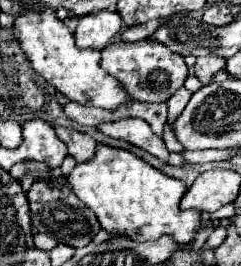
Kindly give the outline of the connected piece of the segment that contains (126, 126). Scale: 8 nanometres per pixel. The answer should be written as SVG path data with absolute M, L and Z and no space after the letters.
M119 119L113 123L103 123L97 129L101 129L105 135L119 137L119 139L125 139L125 141L137 145L137 147L145 149L147 153L159 157L161 161L169 159L165 141L161 137L157 137L153 133L153 129L149 127L149 123L145 123L143 119Z

